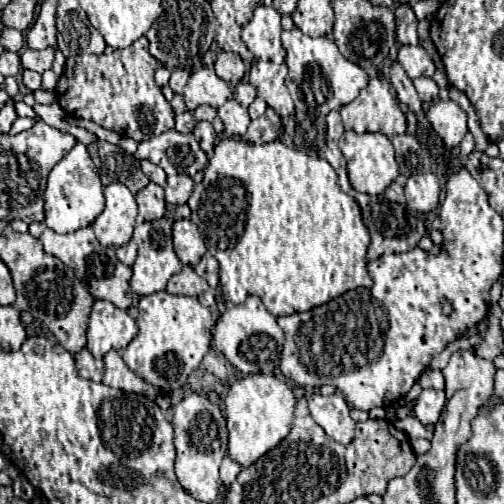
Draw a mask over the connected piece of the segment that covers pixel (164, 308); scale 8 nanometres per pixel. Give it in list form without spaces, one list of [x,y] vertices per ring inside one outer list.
[[[161,291],[139,299],[137,325],[137,337],[125,349],[119,349],[121,359],[149,385],[163,391],[175,391],[187,383],[189,373],[199,367],[201,359],[209,351],[211,327],[215,321],[211,311],[203,307],[197,297],[179,297]]]

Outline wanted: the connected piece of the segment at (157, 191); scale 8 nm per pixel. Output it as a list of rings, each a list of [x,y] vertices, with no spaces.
[[[149,183],[143,191],[137,193],[139,217],[137,221],[155,221],[165,215],[165,193],[163,187]]]

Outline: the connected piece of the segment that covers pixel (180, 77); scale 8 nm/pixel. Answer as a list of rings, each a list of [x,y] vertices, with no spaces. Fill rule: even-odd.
[[[175,69],[171,73],[171,79],[169,79],[169,87],[173,89],[173,93],[183,93],[187,79],[189,79],[189,73],[185,69]]]

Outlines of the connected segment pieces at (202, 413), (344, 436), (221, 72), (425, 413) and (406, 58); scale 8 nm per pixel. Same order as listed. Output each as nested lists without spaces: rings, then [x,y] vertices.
[[[189,393],[181,403],[175,405],[173,415],[173,427],[175,427],[175,473],[181,481],[183,489],[189,491],[195,499],[205,503],[215,503],[219,497],[219,465],[225,457],[227,445],[225,445],[225,417],[219,409],[219,405],[211,403],[201,393]]]
[[[335,391],[329,397],[313,393],[309,399],[309,411],[331,439],[343,445],[349,445],[353,441],[355,421],[349,417],[349,407],[341,391]]]
[[[219,53],[215,61],[215,71],[223,81],[235,87],[245,75],[245,65],[237,53]]]
[[[423,389],[415,407],[413,407],[413,417],[429,427],[429,425],[437,423],[443,407],[445,407],[445,393],[443,391]]]
[[[403,45],[403,47],[399,47],[399,57],[397,59],[411,79],[433,77],[433,73],[435,73],[435,65],[433,65],[433,61],[429,59],[429,55],[423,47]]]

